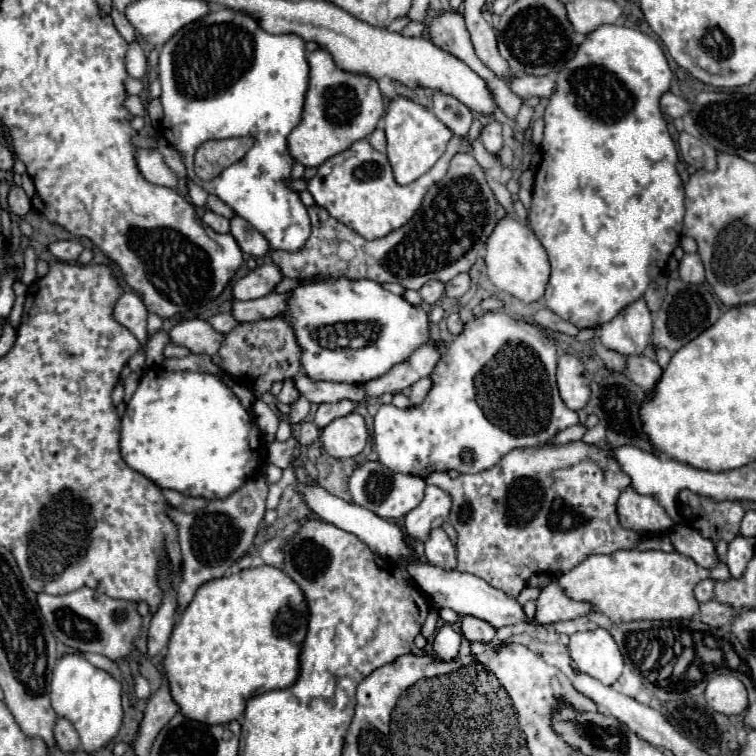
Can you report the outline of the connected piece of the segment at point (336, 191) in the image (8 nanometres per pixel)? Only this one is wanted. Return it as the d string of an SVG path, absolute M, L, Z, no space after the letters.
M454 137L446 153L436 161L436 165L428 173L424 173L422 177L418 177L418 181L412 181L410 185L398 185L394 181L392 167L386 155L372 149L372 145L366 139L362 139L346 151L324 161L316 169L316 175L308 179L308 191L312 193L314 201L320 207L324 207L336 221L354 229L364 239L372 241L378 237L386 237L386 233L400 229L402 225L406 225L406 221L410 221L410 217L414 217L418 205L422 205L426 197L426 189L430 189L434 181L440 181L446 175L446 165L450 163L450 157L454 157L454 153L458 151L472 151L472 141L474 137Z

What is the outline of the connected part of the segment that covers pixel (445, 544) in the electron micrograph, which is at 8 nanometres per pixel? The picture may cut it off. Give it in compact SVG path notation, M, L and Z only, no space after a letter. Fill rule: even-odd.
M442 527L430 531L430 537L426 539L424 547L426 547L426 559L432 565L444 569L456 569L456 549Z

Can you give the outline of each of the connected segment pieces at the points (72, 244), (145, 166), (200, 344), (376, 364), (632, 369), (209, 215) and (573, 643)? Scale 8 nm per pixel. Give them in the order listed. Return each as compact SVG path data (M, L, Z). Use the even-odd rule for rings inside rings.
M54 241L48 245L50 253L58 259L58 261L64 261L64 263L76 263L78 255L82 253L82 245L78 241Z
M140 149L136 155L140 173L154 185L162 187L178 187L178 175L166 165L162 153L158 149Z
M202 319L182 321L182 323L174 325L168 335L174 345L182 345L182 347L190 349L192 353L206 353L206 355L214 355L224 339L222 333L216 333Z
M302 279L290 291L290 305L298 305L298 313L290 307L286 321L298 333L302 369L312 381L362 385L384 375L392 365L406 361L416 347L430 339L426 313L370 279Z
M634 355L634 357L626 357L626 375L644 389L644 393L650 393L652 387L656 385L656 381L660 379L660 365L652 359L648 359L646 355Z
M206 209L202 221L204 221L208 227L212 227L216 233L228 233L228 231L230 231L230 221L228 221L226 217L222 217L222 215L216 215L216 213L210 211L210 209Z
M594 629L570 635L570 655L578 671L612 685L622 675L622 653L606 629Z

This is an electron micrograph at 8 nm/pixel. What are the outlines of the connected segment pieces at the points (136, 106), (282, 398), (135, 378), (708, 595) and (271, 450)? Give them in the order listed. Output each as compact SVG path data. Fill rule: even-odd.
M130 95L130 97L126 99L124 107L126 107L132 115L138 115L138 117L142 117L142 115L144 115L144 105L142 105L142 99L140 99L140 97L136 97L136 95Z
M286 379L284 381L284 387L282 387L282 391L280 391L280 395L278 395L278 401L280 403L286 403L286 405L292 405L294 401L298 401L298 391L294 389L294 383L290 381L290 379Z
M131 373L130 376L128 376L124 380L124 402L127 403L134 392L136 391L138 384L139 384L139 376L136 373Z
M706 579L702 583L698 583L694 587L694 597L698 603L704 603L704 601L710 601L712 599L712 587L714 587L714 581L712 579Z
M294 437L284 441L282 445L268 445L266 461L280 467L280 469L286 469L290 465L290 459L294 457L294 449L296 449L296 439Z

